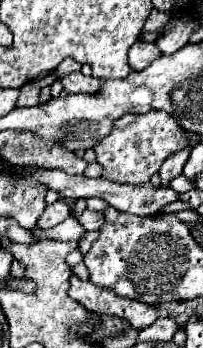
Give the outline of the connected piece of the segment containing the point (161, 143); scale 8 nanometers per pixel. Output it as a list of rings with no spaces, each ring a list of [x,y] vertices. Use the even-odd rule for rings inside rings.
[[[145,113],[145,115],[123,115],[111,127],[111,133],[101,139],[93,151],[97,155],[97,163],[103,165],[103,175],[111,181],[119,183],[147,183],[153,173],[159,171],[163,161],[183,149],[185,145],[185,131],[179,127],[177,121],[171,121],[167,113]]]

